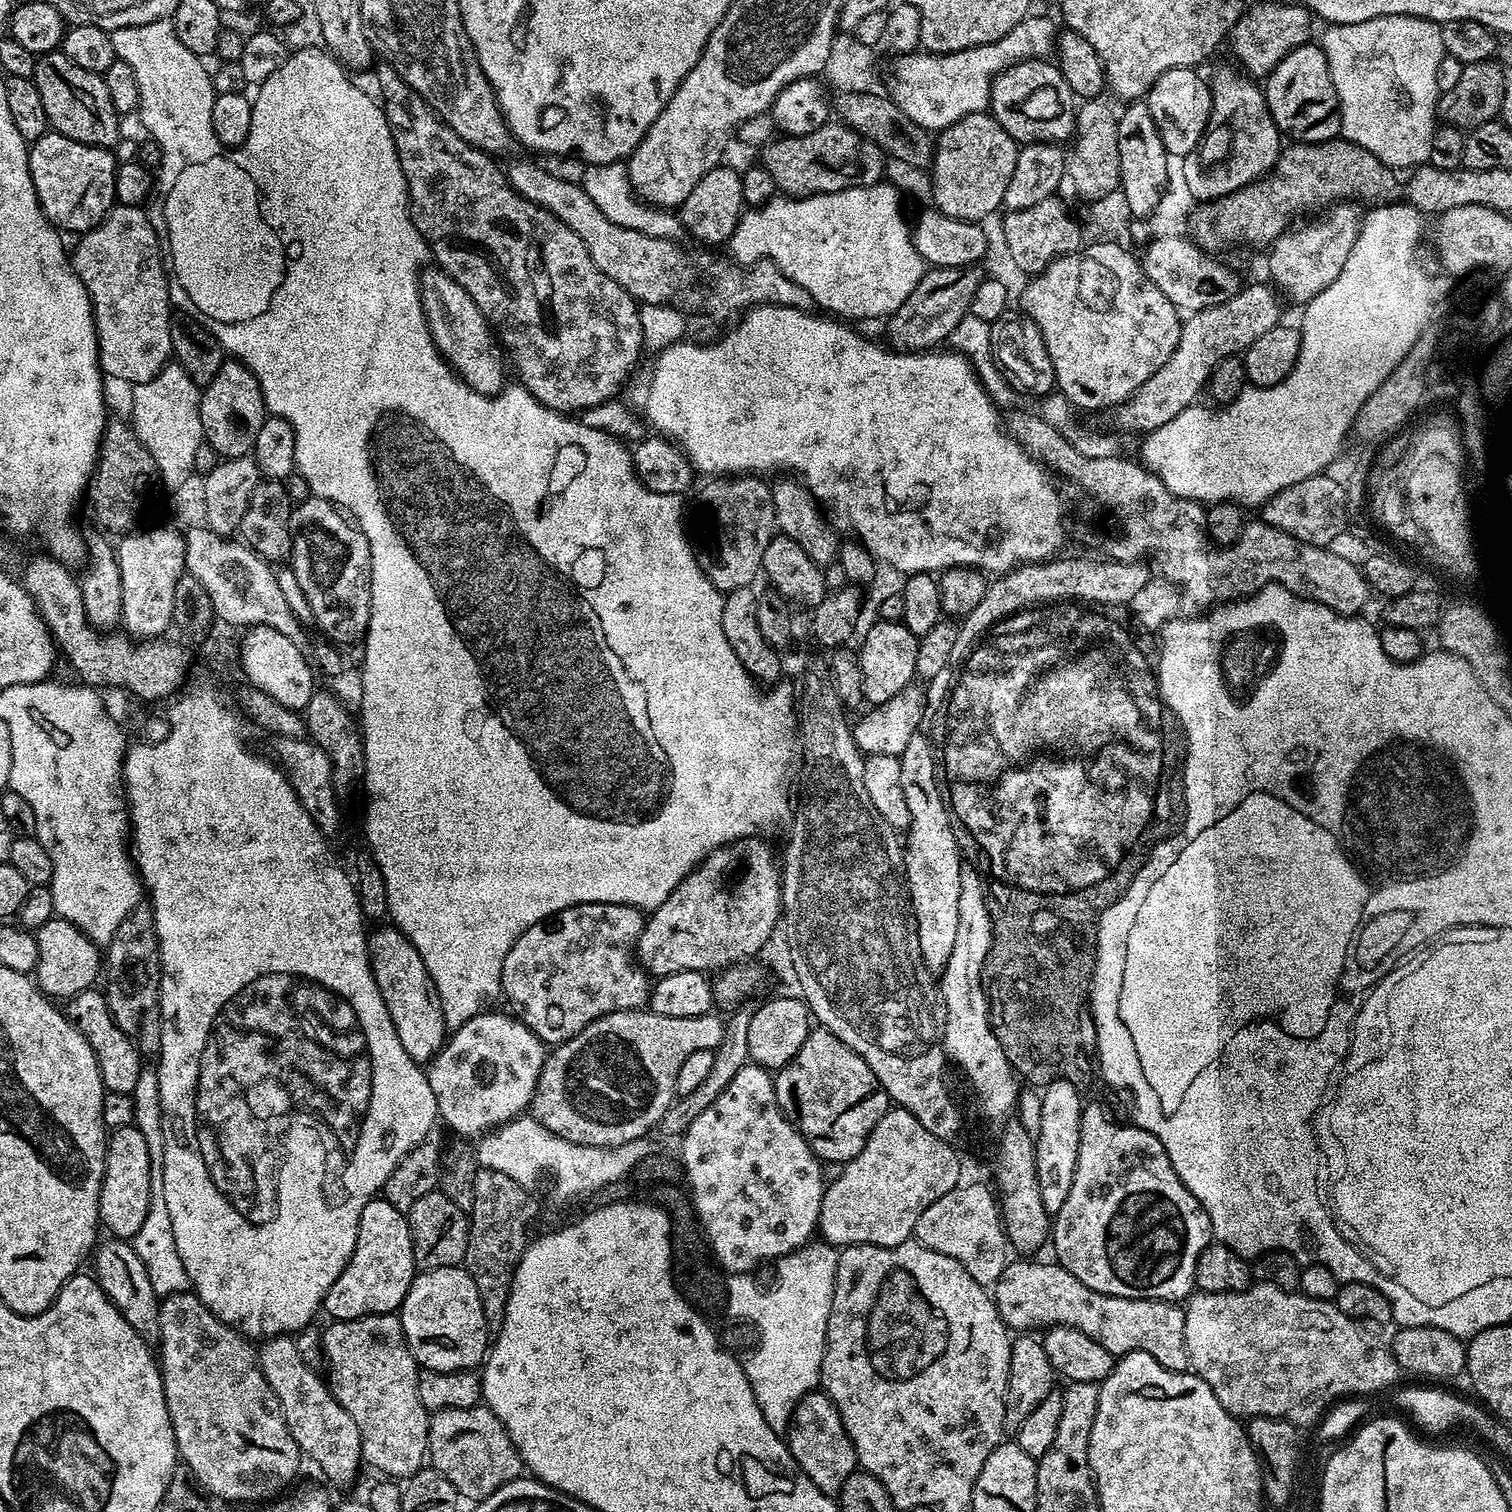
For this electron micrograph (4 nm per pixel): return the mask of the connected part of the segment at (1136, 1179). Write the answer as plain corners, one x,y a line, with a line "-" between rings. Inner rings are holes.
1090,1102
1084,1104
1080,1123
1080,1141
1078,1142
1078,1166
1074,1170
1074,1183
1070,1186
1070,1195
1066,1197
1062,1210
1058,1210
1051,1221
1050,1248
1052,1244
1053,1250
1056,1251
1055,1259
1060,1265
1070,1274
1074,1274
1074,1278
1078,1278
1078,1282
1082,1282
1090,1290
1098,1290
1107,1296
1130,1298
1131,1300
1184,1302
1196,1288
1198,1254
1202,1254
1204,1247
1213,1243
1214,1240
1210,1218
1204,1207
1198,1202
1198,1198
1194,1198
1194,1194
1190,1194
1190,1190
1186,1190
1186,1186
1178,1178
1178,1174
1174,1174
1174,1166
1170,1166
1170,1158
1166,1154
1166,1150
1162,1150
1162,1142
1158,1142
1158,1138
1154,1138
1154,1134
1150,1134
1144,1128
1128,1124
1115,1124
1108,1117
1107,1110
1100,1104
1090,1104

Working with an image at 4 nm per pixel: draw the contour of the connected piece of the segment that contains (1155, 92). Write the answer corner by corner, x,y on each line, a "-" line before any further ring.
1196,68
1166,70
1166,74
1152,83
1152,89
1146,97
1150,118
1154,118
1162,146
1172,158
1189,156
1199,146
1212,119
1212,90
1209,81
1203,80
1198,73

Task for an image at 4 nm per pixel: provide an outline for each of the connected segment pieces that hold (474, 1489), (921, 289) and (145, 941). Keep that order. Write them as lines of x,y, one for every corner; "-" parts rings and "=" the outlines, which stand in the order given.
487,1406
475,1408
447,1408
431,1413
428,1422
428,1455
431,1467
440,1471
454,1486
454,1490
465,1501
485,1500
509,1480
521,1479
525,1471
524,1459
518,1454
504,1423
=
929,267
924,277
914,286
910,298
893,312
888,324
888,340
898,352
926,352
935,349
944,339
955,333
956,327
964,323
972,307
974,290
978,290
982,273
979,267
934,268
=
141,902
137,904
134,911
126,914
126,918
122,918
122,926
118,926
118,930
114,930
114,938
110,938
110,942
106,946
106,967
102,972
102,984
103,980
104,985
102,985
102,991
108,1003
110,1014
118,1026
118,1030
122,1030
122,1034
126,1034
126,1038
134,1041
141,1053
159,1053
160,943
156,937
156,927
154,926
154,914
152,913
151,903

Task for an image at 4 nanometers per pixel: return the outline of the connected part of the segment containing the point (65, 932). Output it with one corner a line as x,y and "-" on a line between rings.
53,918
35,929
34,935
38,948
34,983
45,996
71,998
97,983
102,972
102,952
92,939
78,930
78,926
68,920

